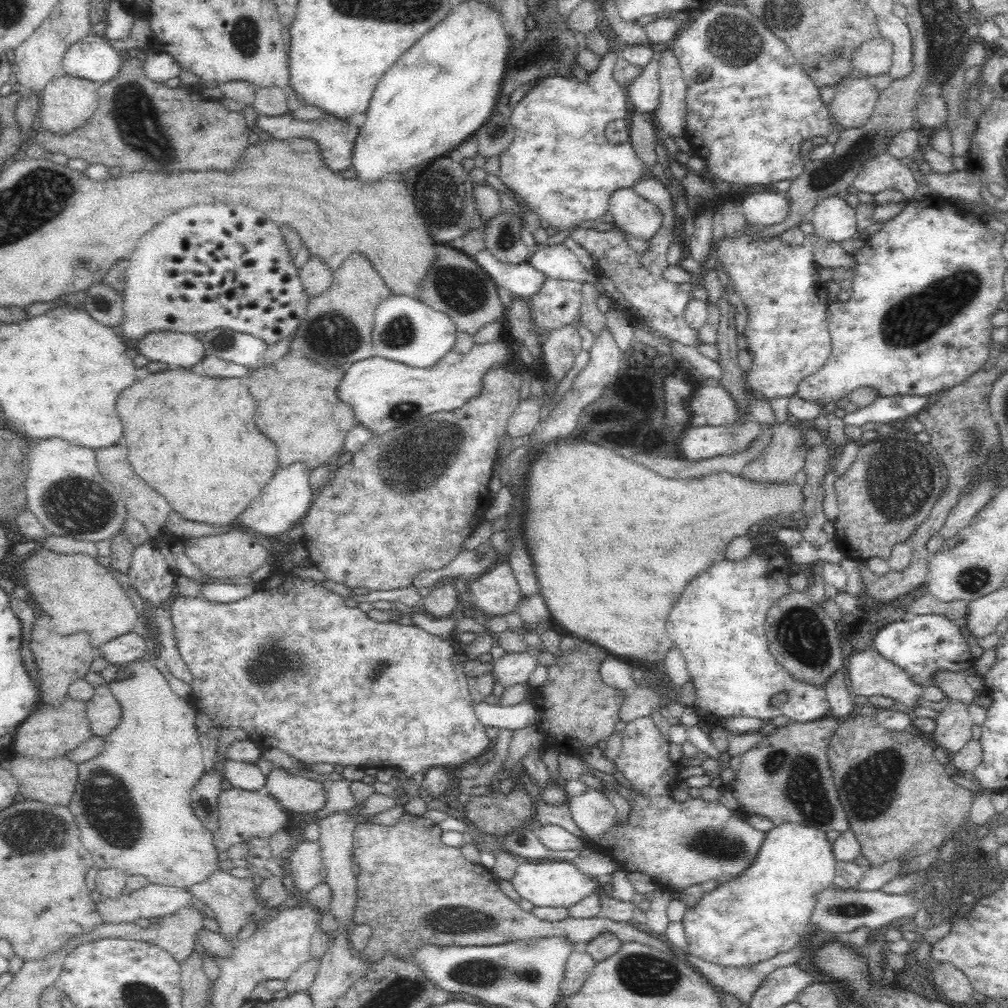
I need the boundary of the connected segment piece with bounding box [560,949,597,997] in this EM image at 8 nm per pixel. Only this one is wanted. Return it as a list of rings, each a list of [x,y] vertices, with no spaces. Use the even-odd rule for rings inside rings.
[[[584,949],[572,951],[572,954],[568,956],[568,960],[564,964],[566,968],[564,968],[564,978],[560,982],[561,996],[570,996],[579,991],[596,963],[592,955]]]

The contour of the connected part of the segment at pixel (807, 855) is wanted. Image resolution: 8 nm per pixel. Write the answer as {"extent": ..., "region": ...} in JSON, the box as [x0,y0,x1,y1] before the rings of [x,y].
{"extent":[682,822,836,966],"region":[[[784,822],[766,832],[757,858],[739,877],[718,883],[711,892],[704,893],[694,906],[685,910],[682,924],[687,950],[692,956],[722,966],[750,966],[792,950],[804,934],[814,910],[814,896],[833,886],[836,859],[832,844],[822,828]]]}

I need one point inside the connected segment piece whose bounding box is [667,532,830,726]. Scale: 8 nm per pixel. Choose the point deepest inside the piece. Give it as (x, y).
(719, 622)

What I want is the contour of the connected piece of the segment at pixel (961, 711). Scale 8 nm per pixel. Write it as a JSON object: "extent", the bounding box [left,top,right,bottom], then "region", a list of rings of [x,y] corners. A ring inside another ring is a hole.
{"extent":[934,700,974,752],"region":[[[952,700],[935,719],[934,740],[940,747],[950,752],[958,752],[971,739],[974,726],[968,713],[969,706]]]}

